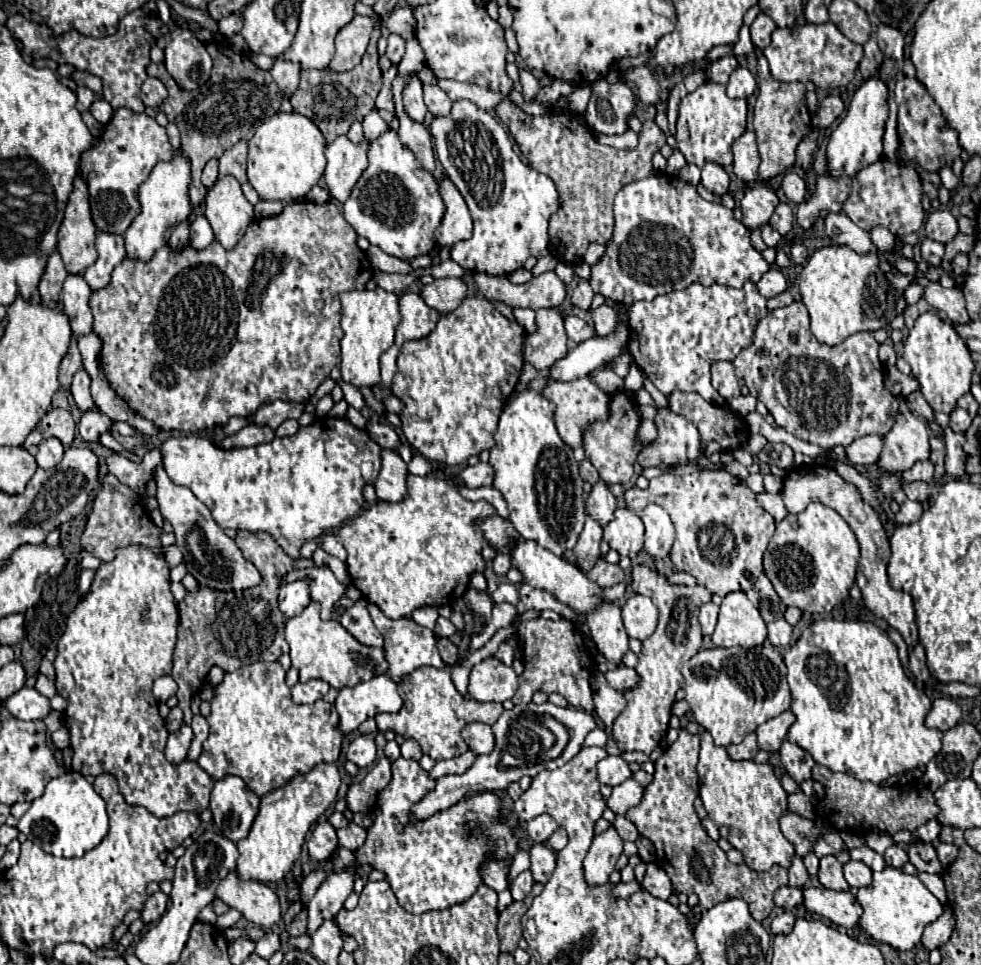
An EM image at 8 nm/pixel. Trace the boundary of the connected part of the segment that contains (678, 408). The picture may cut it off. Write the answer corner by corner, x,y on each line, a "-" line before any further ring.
674,392
670,394
668,404
670,410
674,410
676,414
684,414
688,420
696,424
696,428
702,434
704,448
710,440
716,440
722,446
722,450
734,450
748,436
746,424
738,414
706,402
700,394

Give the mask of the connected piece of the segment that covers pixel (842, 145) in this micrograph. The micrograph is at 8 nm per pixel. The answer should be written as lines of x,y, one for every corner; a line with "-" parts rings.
872,76
858,88
844,120
838,124
838,128
832,132
828,140
826,160
828,160
830,176
854,178
858,170
882,158
882,136
884,136
886,118
888,118
888,88
878,76

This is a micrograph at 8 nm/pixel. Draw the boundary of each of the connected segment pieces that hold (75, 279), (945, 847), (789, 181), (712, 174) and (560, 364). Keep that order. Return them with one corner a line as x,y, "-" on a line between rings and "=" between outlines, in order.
70,274
64,282
64,290
62,290
62,310
68,316
72,334
76,338
90,334
92,332
92,314
90,314
90,286
86,284
86,280
78,274
=
940,842
940,844
936,846
936,854
938,854
940,864
942,864
944,868
948,868
950,862
954,862
954,858
956,858
958,848
956,848
954,844
944,844
944,842
=
788,172
788,174
784,176
784,180
782,180
782,190
784,190
784,194
786,194
788,200
792,200
792,202
796,202
796,204
804,202
806,184
804,184
804,180
802,180
796,172
=
708,162
702,168
702,184
712,194
724,194
724,192
728,192
730,176
722,166
718,166
714,162
=
628,306
618,314
616,328
606,336
596,336
590,340
584,340
576,346
572,346
566,356
556,360
548,368
548,380
556,382
568,382
568,380
578,380
584,376
590,376
596,368
608,364
612,358
616,358
628,342

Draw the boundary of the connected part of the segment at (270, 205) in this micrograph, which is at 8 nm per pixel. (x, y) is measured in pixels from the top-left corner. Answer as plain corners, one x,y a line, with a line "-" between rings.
260,200
256,206
254,206
254,214
256,218
268,218
268,216
274,216
274,214
280,214
284,208
282,202
268,202
268,200

